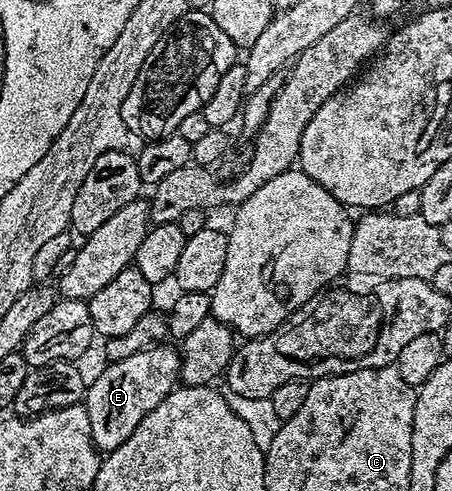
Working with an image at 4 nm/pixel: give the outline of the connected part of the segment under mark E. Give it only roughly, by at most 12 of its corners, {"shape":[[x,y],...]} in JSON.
{"shape":[[168,343],[91,378],[82,404],[107,455],[177,388]]}

